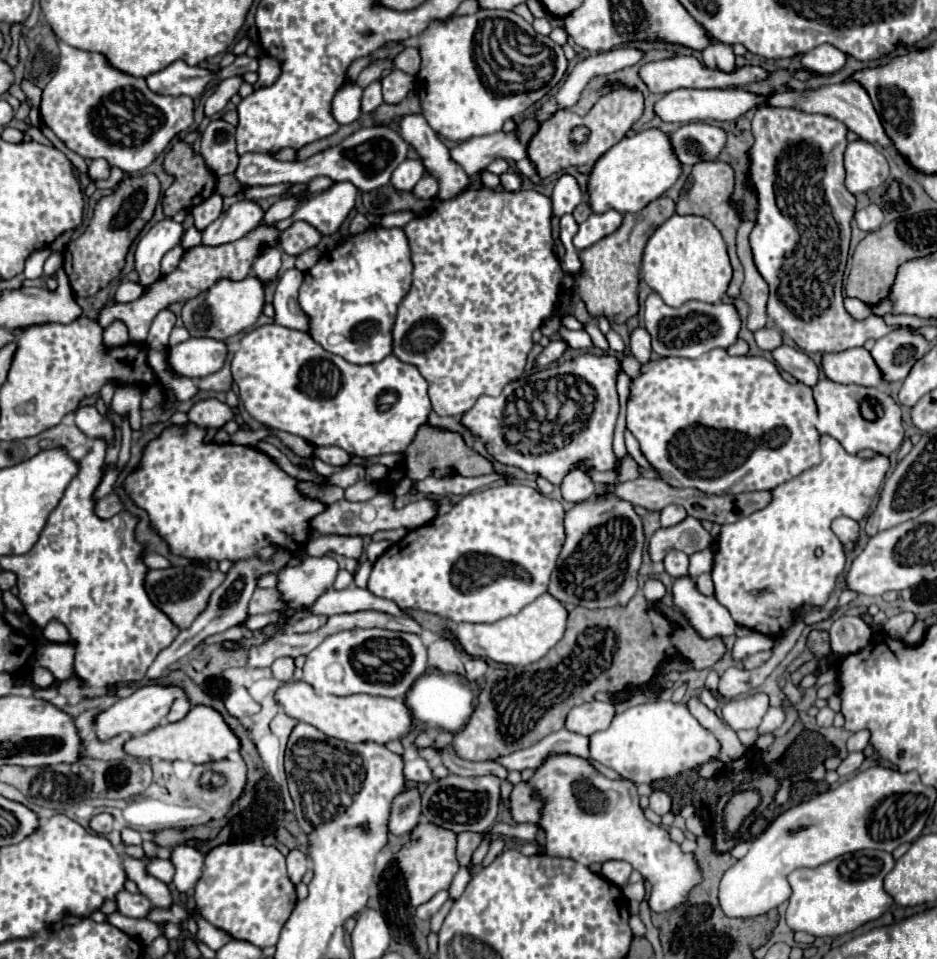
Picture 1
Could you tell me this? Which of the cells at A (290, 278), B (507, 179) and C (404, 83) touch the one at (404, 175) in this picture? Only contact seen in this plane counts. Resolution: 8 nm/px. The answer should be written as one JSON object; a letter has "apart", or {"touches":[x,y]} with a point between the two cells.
{"A":"apart","B":"apart","C":"apart"}

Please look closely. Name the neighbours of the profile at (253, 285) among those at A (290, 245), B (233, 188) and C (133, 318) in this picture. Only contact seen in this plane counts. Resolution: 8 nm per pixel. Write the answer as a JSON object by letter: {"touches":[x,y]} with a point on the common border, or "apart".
{"A":"apart","B":"apart","C":{"touches":[215,282]}}

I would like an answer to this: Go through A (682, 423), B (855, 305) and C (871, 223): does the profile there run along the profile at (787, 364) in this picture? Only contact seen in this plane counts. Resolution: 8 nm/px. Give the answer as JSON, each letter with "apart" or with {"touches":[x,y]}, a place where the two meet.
{"A":{"touches":[802,382]},"B":"apart","C":"apart"}

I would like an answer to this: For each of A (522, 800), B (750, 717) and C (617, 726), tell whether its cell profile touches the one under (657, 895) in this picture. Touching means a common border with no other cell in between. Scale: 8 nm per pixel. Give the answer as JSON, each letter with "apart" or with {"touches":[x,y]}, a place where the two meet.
{"A":{"touches":[536,800]},"B":"apart","C":{"touches":[630,779]}}

